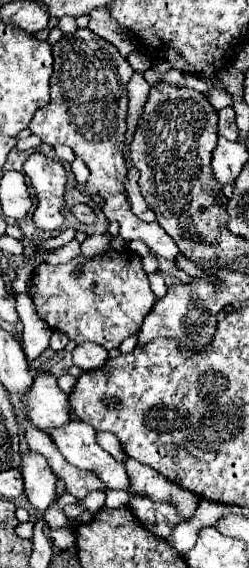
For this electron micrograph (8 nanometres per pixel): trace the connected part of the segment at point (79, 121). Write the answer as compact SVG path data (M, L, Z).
M77 29L71 35L63 35L53 45L53 75L51 75L51 103L37 111L29 129L45 145L69 145L79 159L89 167L91 175L87 181L85 195L97 193L105 199L103 213L109 221L121 225L119 235L125 241L141 239L157 255L165 257L175 265L179 255L173 239L157 225L141 221L133 211L125 193L127 167L123 157L125 133L127 133L127 83L133 73L129 61L117 51L115 45L95 35L91 29Z

